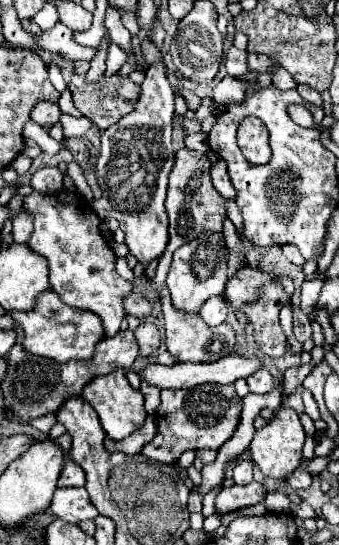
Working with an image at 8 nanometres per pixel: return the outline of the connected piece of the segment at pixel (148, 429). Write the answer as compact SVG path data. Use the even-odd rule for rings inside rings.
M147 416L145 424L139 430L135 430L129 438L117 442L117 440L111 440L107 436L105 438L105 448L111 450L111 452L115 450L115 452L123 452L123 454L139 454L141 448L145 444L149 444L153 438L155 438L155 418L153 416Z

